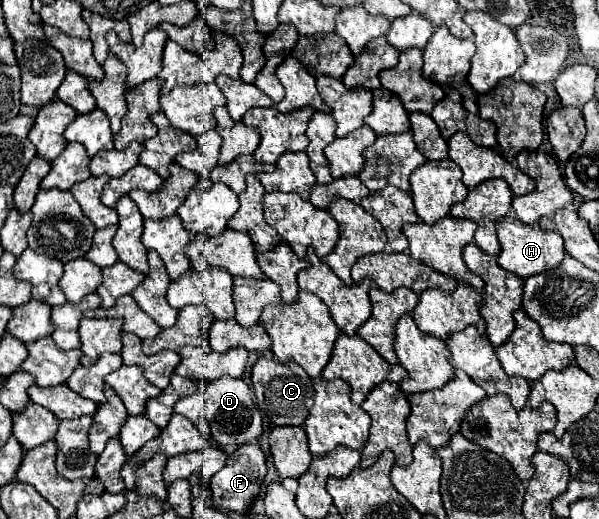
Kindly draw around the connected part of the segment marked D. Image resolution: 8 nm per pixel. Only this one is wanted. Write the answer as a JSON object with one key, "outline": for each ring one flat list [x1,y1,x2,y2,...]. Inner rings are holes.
{"outline":[[220,377,218,381,212,381,204,391,198,391,186,399,182,399,176,407,176,413,184,415,192,423,198,423,200,419,206,419,212,431,212,439,220,447,228,445,244,445,250,441,256,441,262,435,262,417,260,411,254,405,252,389,242,381,234,381,232,377]]}

